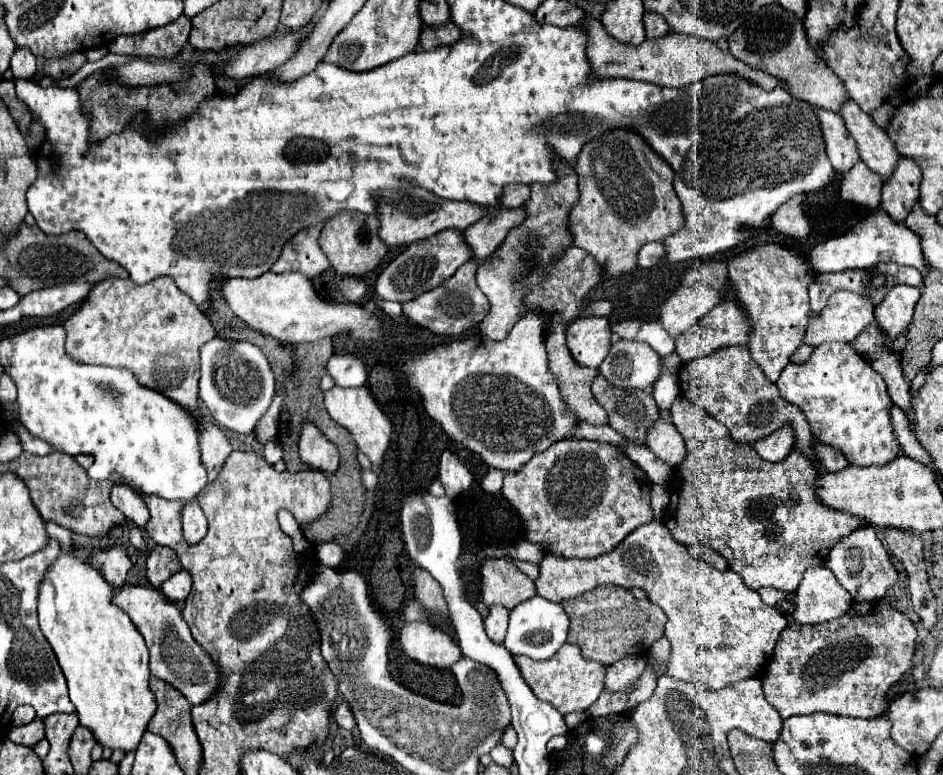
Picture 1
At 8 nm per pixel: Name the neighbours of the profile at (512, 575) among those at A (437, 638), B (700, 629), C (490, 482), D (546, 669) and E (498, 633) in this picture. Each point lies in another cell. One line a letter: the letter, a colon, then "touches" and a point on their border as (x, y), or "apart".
A: apart
B: touches (534, 586)
C: apart
D: apart
E: touches (502, 606)

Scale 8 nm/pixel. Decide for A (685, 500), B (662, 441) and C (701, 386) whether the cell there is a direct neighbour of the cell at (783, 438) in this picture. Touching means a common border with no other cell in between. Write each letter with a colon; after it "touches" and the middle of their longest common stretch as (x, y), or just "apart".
A: touches (770, 460)
B: apart
C: touches (778, 428)

